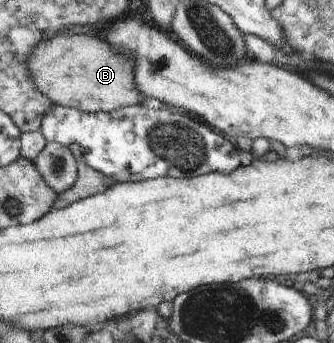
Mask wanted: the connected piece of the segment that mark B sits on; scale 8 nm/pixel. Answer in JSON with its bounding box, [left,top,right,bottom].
[28,33,145,113]

